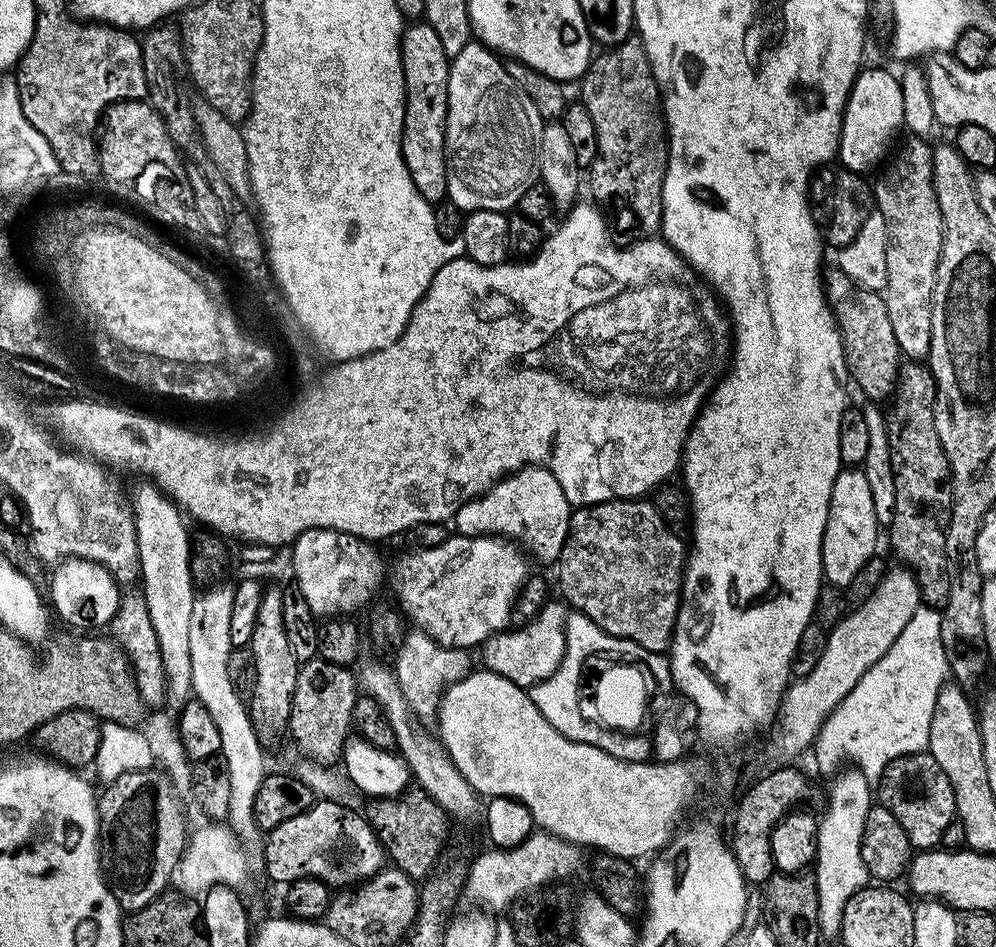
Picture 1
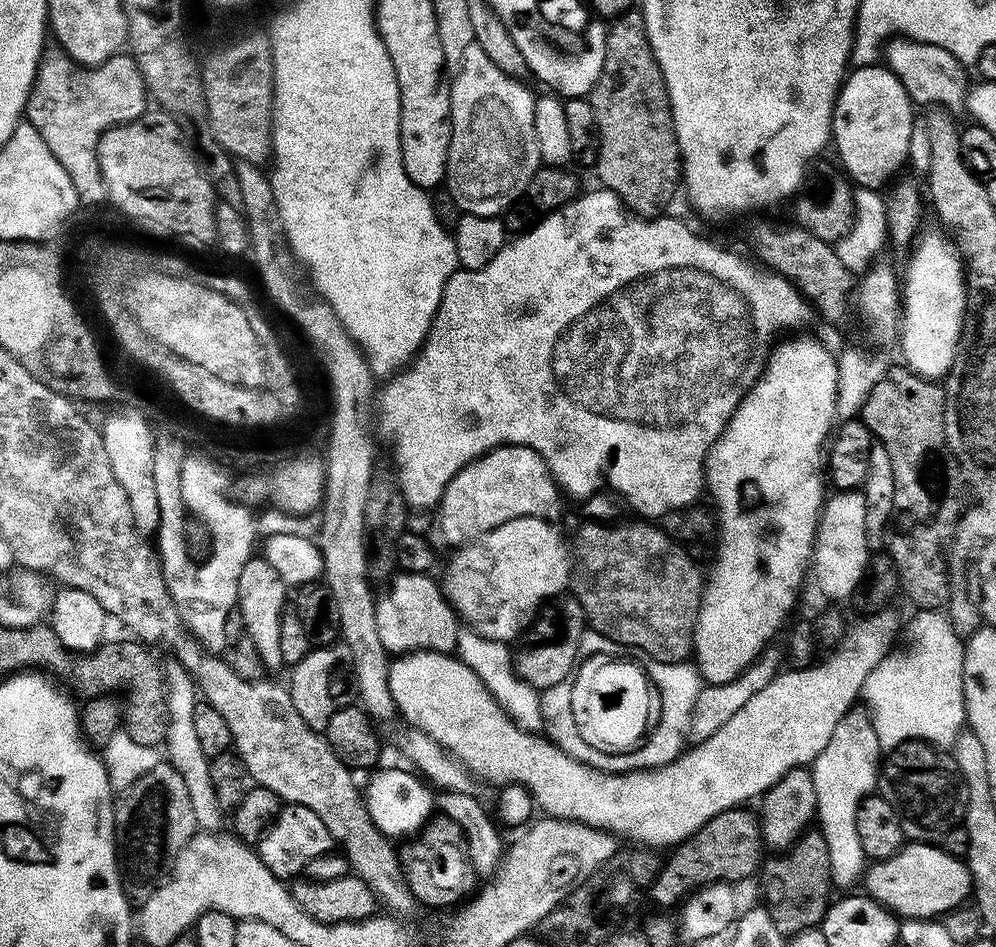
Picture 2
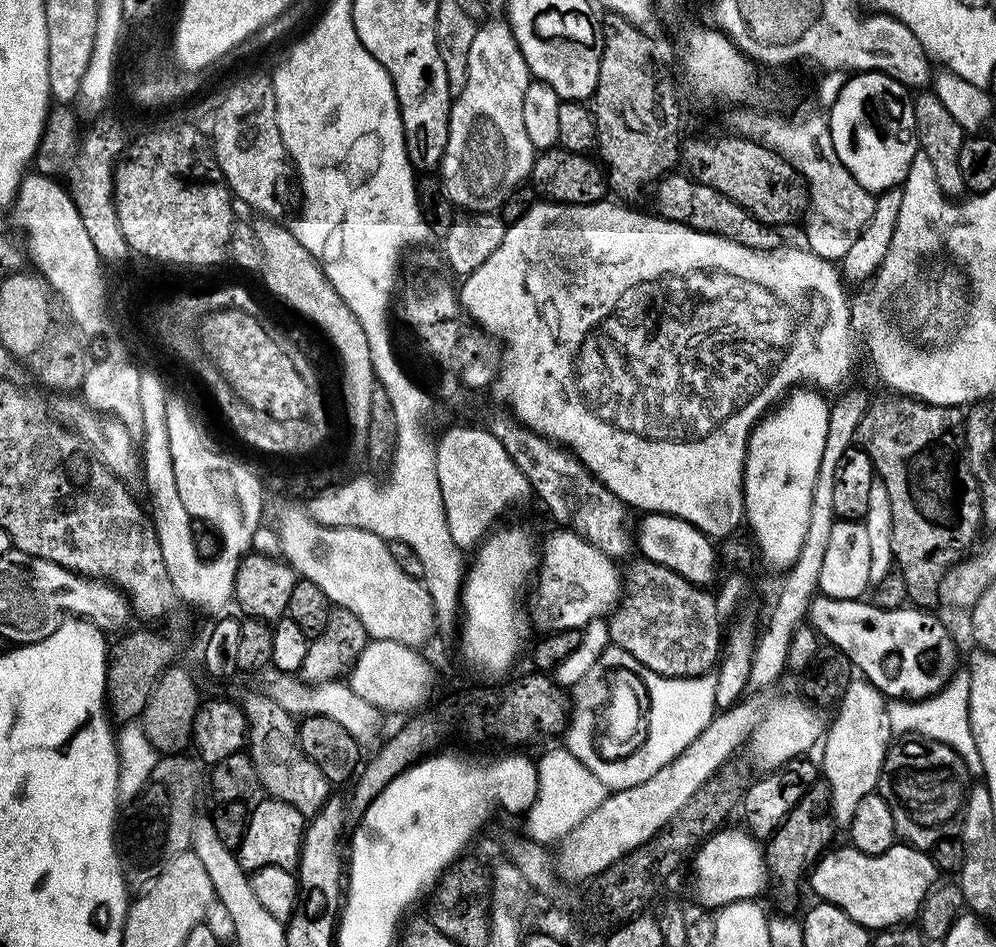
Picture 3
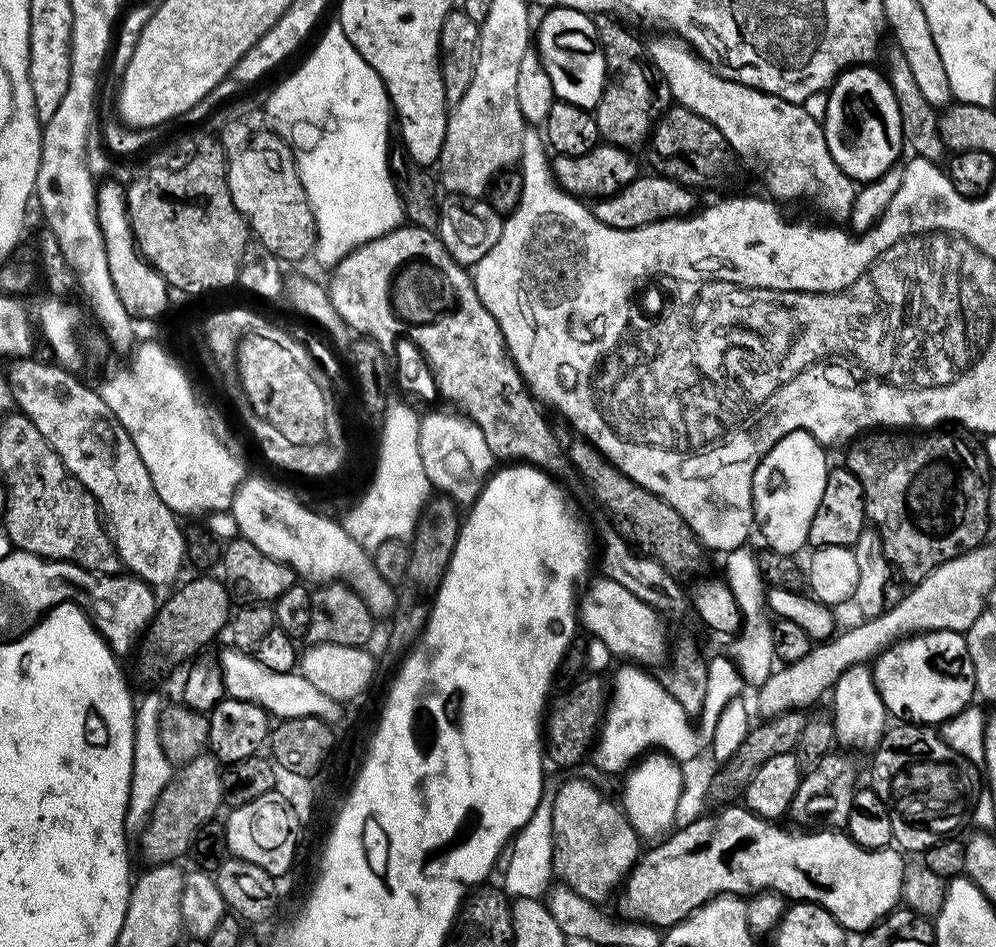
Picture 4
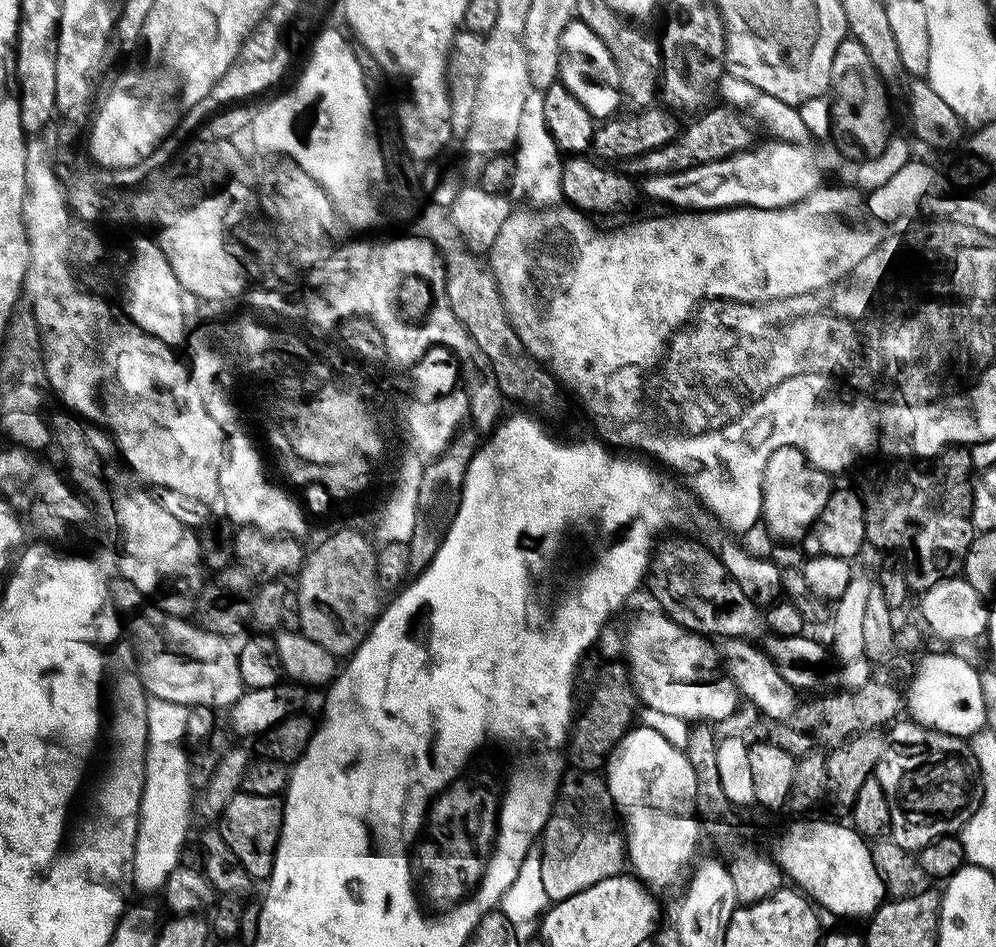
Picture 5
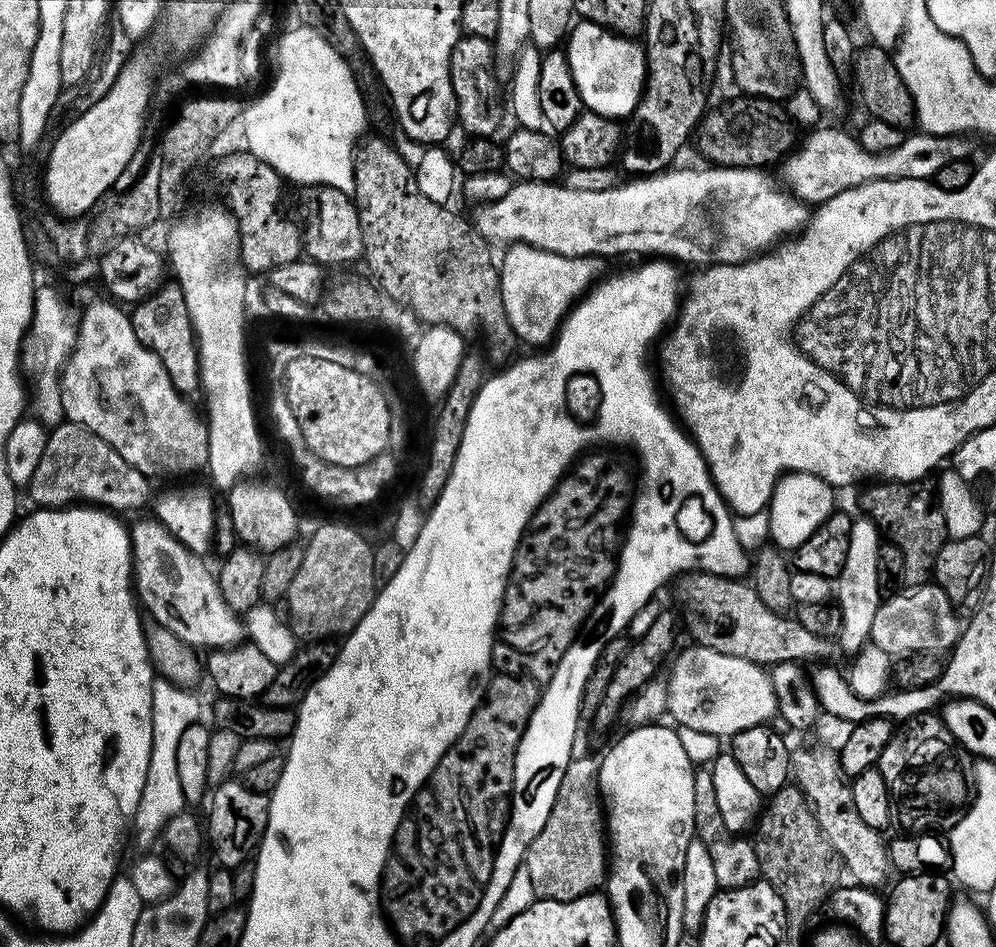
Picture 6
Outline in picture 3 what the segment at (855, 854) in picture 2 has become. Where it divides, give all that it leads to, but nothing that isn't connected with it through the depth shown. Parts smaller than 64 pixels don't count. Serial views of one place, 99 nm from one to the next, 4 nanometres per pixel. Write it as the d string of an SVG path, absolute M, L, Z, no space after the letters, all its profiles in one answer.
M849 679L843 685L838 707L835 709L836 717L832 722L830 720L822 740L822 780L828 785L832 795L832 813L836 819L836 827L840 830L847 830L850 826L850 818L854 818L858 802L862 802L866 794L877 791L882 762L894 736L888 717L889 701L869 680L855 679Z

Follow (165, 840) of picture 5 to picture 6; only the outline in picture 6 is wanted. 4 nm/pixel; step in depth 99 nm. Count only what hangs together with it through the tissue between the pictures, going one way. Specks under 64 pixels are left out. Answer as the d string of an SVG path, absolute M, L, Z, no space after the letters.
M156 678L152 681L152 749L150 766L146 770L146 786L142 786L142 798L138 802L134 821L134 840L148 850L152 843L161 839L166 822L179 812L185 811L186 801L182 794L182 782L178 782L178 738L186 726L201 719L200 704L187 687L173 684L171 680Z

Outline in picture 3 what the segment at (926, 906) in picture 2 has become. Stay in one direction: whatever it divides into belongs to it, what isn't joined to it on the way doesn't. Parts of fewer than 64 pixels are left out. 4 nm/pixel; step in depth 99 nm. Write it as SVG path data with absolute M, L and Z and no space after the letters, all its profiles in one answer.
M897 842L890 850L886 850L877 856L862 854L857 848L845 846L829 850L821 856L820 861L813 866L810 873L812 880L812 892L823 903L837 904L850 918L869 930L883 930L903 925L917 915L924 899L928 897L934 885L937 883L936 864L931 860L929 853L923 848L917 848L907 842Z

